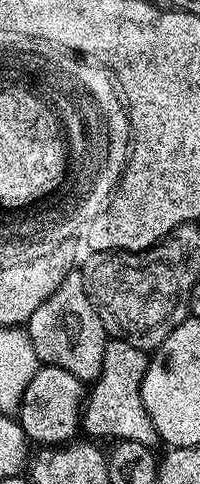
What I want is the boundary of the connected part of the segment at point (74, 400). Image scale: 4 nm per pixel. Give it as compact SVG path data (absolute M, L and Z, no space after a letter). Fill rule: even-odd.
M42 364L32 374L32 382L24 390L16 419L22 425L27 441L38 446L69 444L80 432L80 417L84 407L84 384L60 366Z

